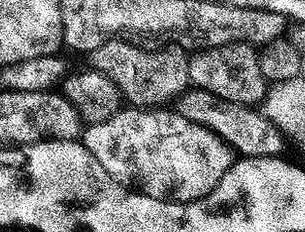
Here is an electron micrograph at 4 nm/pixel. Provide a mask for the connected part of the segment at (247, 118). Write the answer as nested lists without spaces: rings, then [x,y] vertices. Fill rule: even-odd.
[[[188,89],[175,100],[173,107],[181,117],[212,131],[221,141],[227,143],[236,156],[265,158],[267,156],[279,157],[284,154],[283,133],[278,131],[258,110],[250,106],[225,101],[213,93]]]

